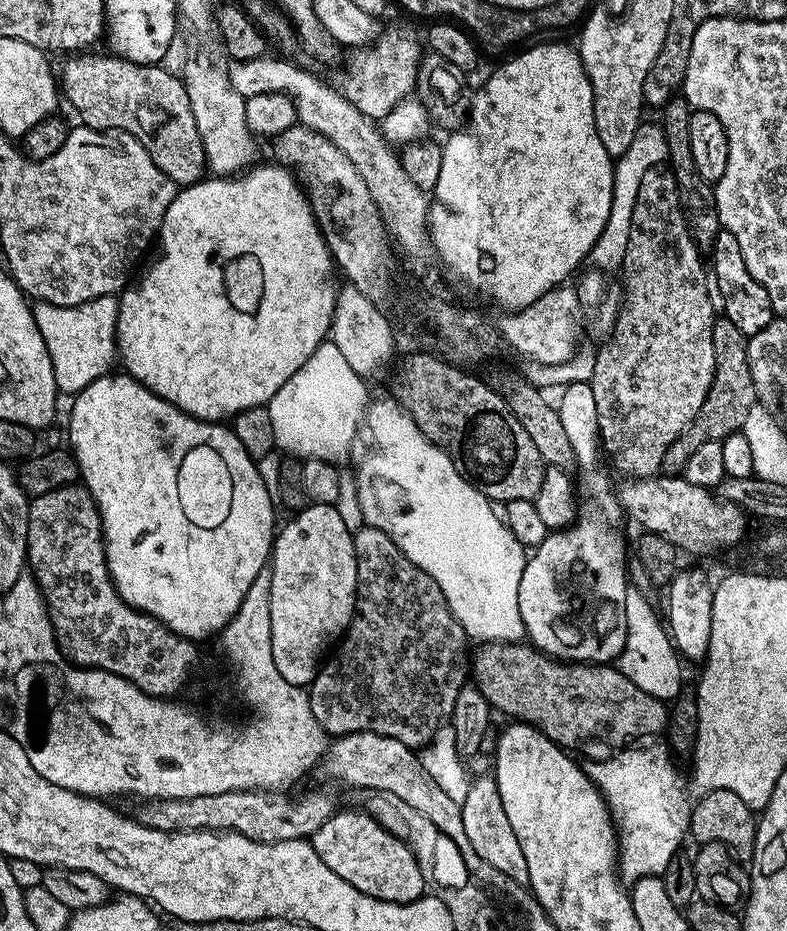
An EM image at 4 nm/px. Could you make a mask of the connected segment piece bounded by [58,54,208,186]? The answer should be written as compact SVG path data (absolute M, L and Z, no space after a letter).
M72 54L67 57L64 69L59 69L58 84L62 96L72 103L74 111L80 115L79 123L86 128L96 128L99 132L115 132L133 136L154 158L154 166L162 170L166 178L176 181L177 185L187 186L205 179L208 163L202 150L202 138L198 134L194 111L187 98L184 81L174 71L167 72L160 64L136 64L121 59L116 54L110 56L88 56L92 54Z

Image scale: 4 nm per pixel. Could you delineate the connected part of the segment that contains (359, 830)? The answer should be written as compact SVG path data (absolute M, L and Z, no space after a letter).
M337 811L310 837L310 845L354 890L370 898L378 898L395 904L410 904L425 895L426 887L417 853L403 841L388 833L370 813Z

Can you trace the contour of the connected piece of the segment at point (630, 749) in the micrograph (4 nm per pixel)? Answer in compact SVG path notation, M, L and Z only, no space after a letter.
M628 746L620 752L617 756L612 756L609 760L604 760L601 764L587 765L586 771L588 777L596 784L596 789L604 796L604 800L608 803L608 810L614 817L614 827L618 833L618 876L621 881L624 882L635 882L646 878L647 876L658 876L663 877L666 866L670 862L670 858L677 855L681 851L680 843L683 842L684 836L689 835L690 832L690 821L692 818L692 805L693 801L688 800L688 792L684 789L684 780L680 777L680 772L676 769L676 764L671 760L673 757L670 755L669 749L664 748L640 748L644 746Z

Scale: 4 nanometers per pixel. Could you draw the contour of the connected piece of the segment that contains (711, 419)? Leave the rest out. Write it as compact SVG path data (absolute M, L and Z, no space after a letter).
M720 314L712 322L712 341L714 342L714 378L710 390L706 394L706 402L702 402L702 410L696 417L670 442L670 450L666 450L666 458L662 458L662 469L668 474L683 473L687 459L694 454L698 446L707 440L721 440L732 432L739 432L746 422L746 414L758 403L754 378L748 365L748 337L730 322L730 318Z

